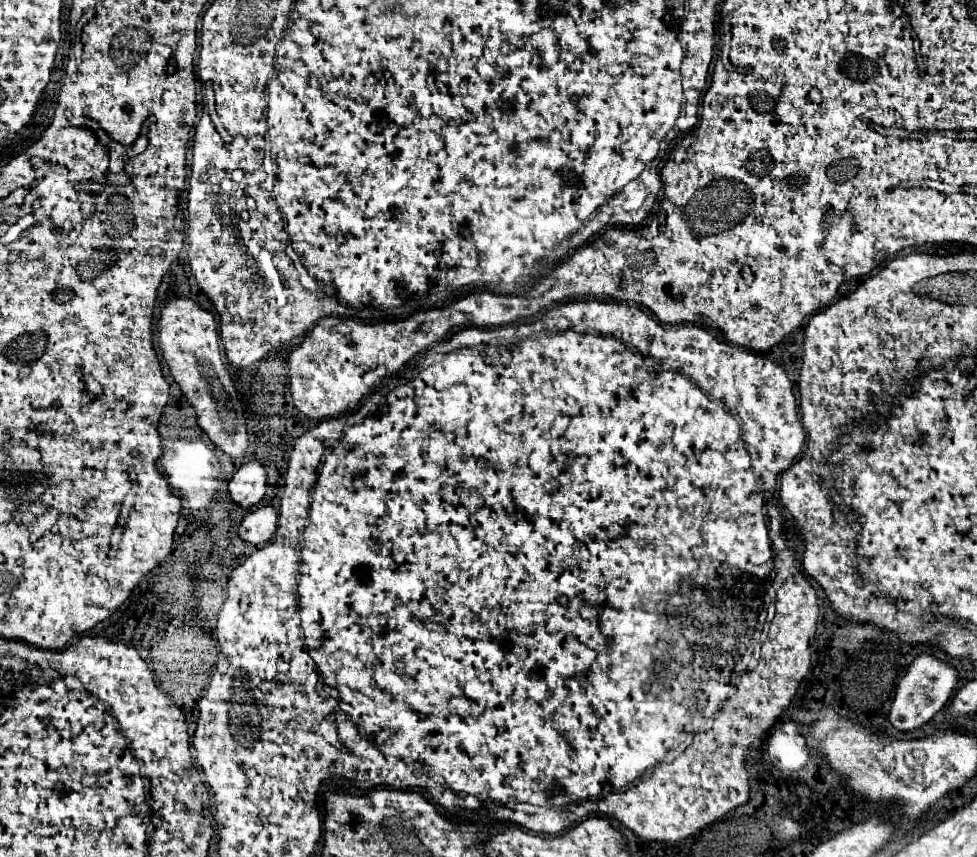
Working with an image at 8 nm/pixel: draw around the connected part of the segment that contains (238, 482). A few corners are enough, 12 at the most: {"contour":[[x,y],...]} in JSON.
{"contour":[[258,460],[238,468],[228,482],[230,500],[254,508],[266,492]]}

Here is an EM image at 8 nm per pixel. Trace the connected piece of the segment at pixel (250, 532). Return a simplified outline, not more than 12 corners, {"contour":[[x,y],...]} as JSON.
{"contour":[[272,506],[254,508],[238,528],[240,540],[266,544],[276,532]]}

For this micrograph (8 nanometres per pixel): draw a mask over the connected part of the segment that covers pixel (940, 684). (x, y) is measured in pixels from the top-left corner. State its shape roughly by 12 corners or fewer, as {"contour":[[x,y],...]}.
{"contour":[[918,656],[896,688],[890,724],[910,732],[952,698],[958,672]]}

